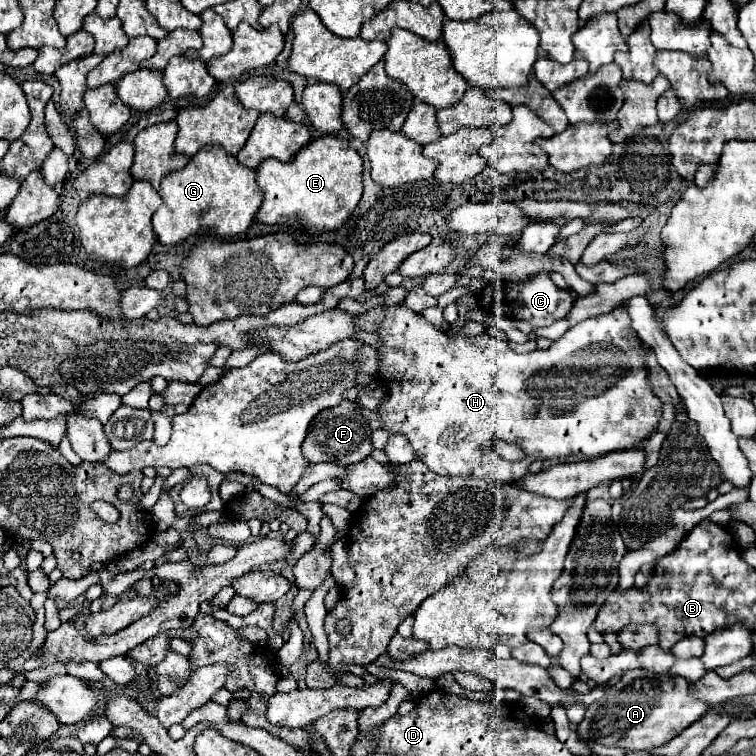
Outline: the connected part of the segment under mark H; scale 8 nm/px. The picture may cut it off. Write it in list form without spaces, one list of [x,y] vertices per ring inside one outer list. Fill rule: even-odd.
[[[405,305],[387,307],[385,317],[381,321],[381,327],[375,331],[375,335],[383,343],[377,349],[377,359],[379,359],[377,375],[379,375],[379,379],[381,379],[383,387],[385,387],[385,399],[377,407],[377,413],[379,413],[381,421],[383,421],[383,429],[387,429],[389,433],[403,433],[409,439],[411,447],[415,449],[417,457],[427,465],[429,471],[433,471],[437,475],[447,475],[447,477],[473,475],[473,477],[489,479],[489,481],[495,481],[495,483],[515,483],[515,481],[519,481],[527,473],[527,469],[529,469],[529,465],[533,461],[557,459],[557,457],[565,457],[565,455],[597,457],[597,455],[605,455],[605,453],[611,453],[611,451],[633,449],[637,443],[643,441],[643,437],[651,435],[657,429],[657,423],[661,419],[663,403],[653,395],[653,391],[651,391],[651,387],[647,383],[645,365],[643,365],[645,355],[651,349],[631,331],[629,315],[621,307],[617,307],[617,309],[613,309],[613,311],[605,313],[605,315],[599,315],[599,317],[591,317],[591,319],[571,327],[561,339],[553,341],[553,345],[549,349],[545,349],[545,351],[535,349],[533,353],[527,353],[527,355],[519,355],[519,353],[511,351],[507,341],[501,341],[501,339],[497,339],[493,335],[487,335],[487,333],[475,335],[475,337],[467,337],[467,335],[461,335],[461,333],[453,335],[453,333],[447,333],[447,331],[435,329],[423,315],[417,315],[411,309],[405,309]]]

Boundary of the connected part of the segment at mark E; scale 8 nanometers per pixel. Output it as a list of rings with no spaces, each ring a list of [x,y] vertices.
[[[323,135],[307,143],[301,153],[283,163],[277,159],[265,159],[255,169],[257,183],[263,191],[263,203],[257,211],[261,223],[279,223],[301,235],[319,235],[321,231],[339,229],[349,213],[357,207],[361,185],[361,155],[349,147],[347,139]]]

